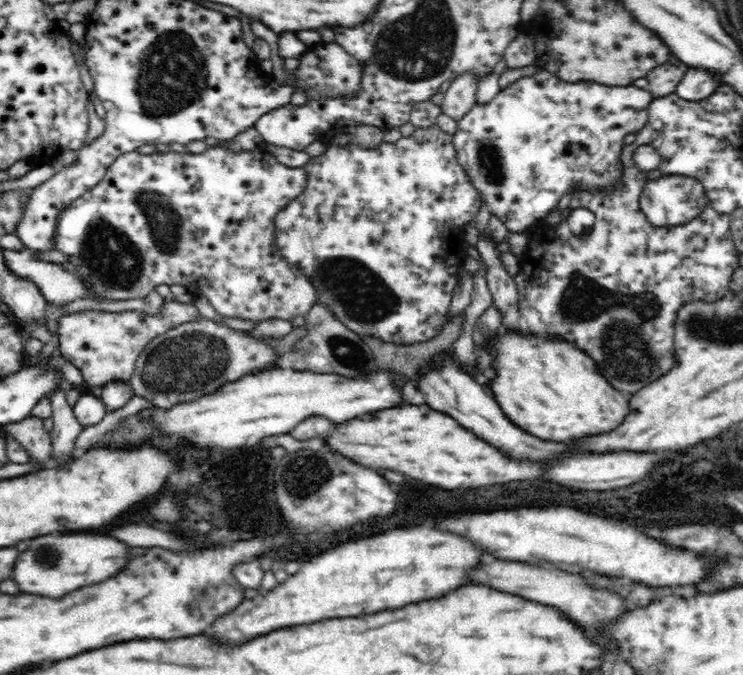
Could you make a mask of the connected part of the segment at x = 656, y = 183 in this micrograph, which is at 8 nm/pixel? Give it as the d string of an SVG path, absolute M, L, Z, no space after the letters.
M662 174L656 180L648 180L639 198L644 216L654 226L678 226L690 223L707 207L707 196L702 184L695 178L684 175Z

